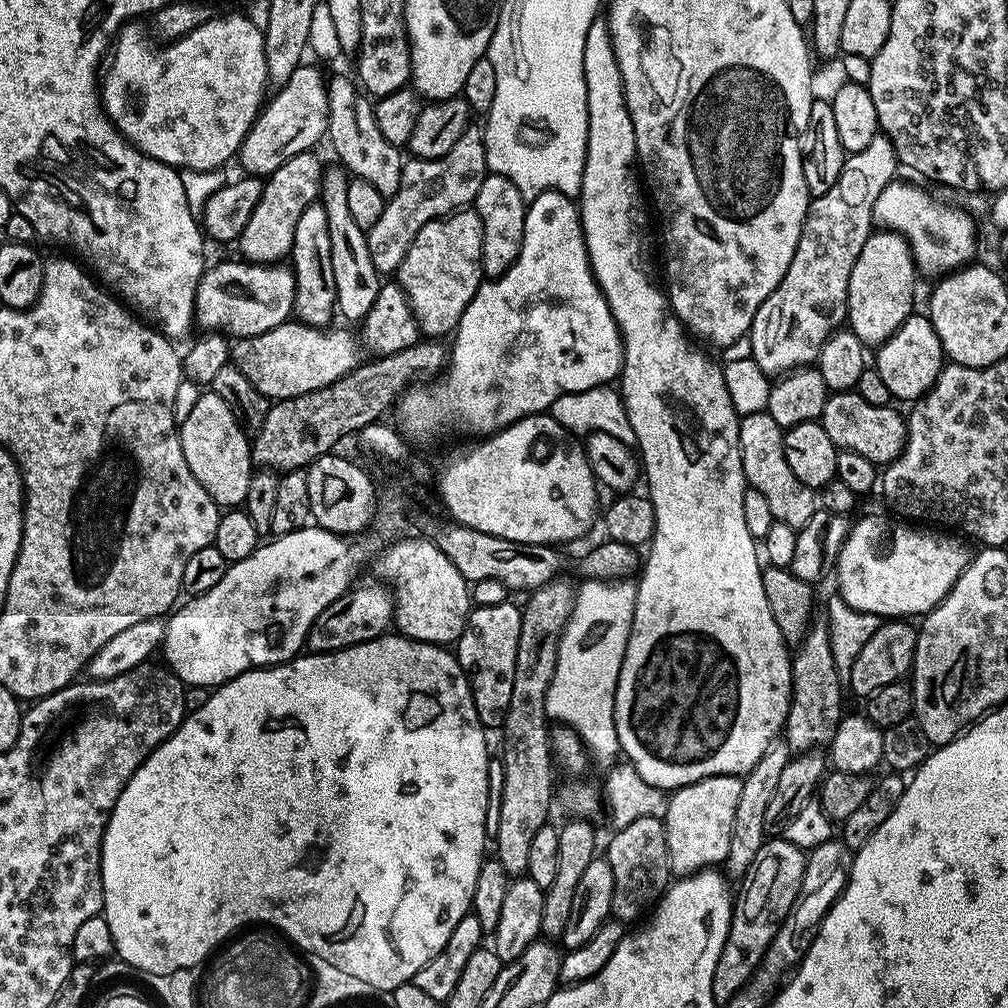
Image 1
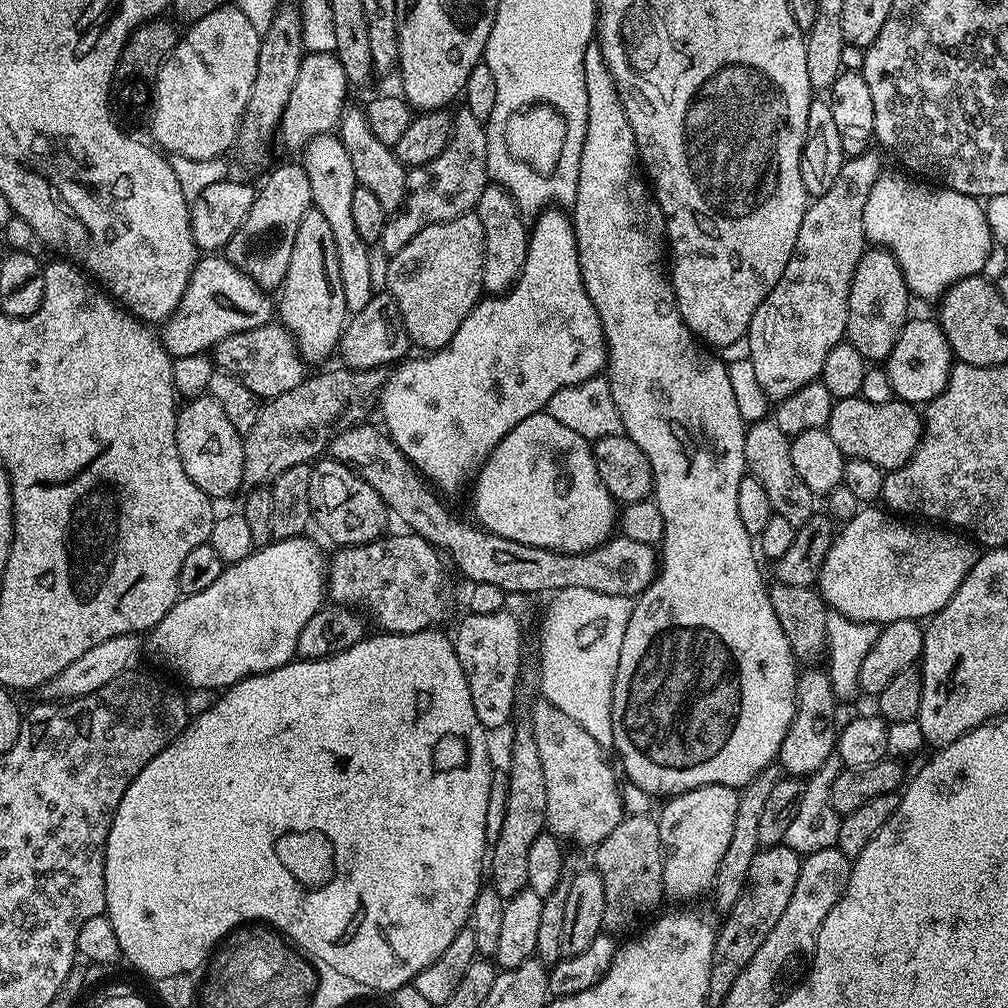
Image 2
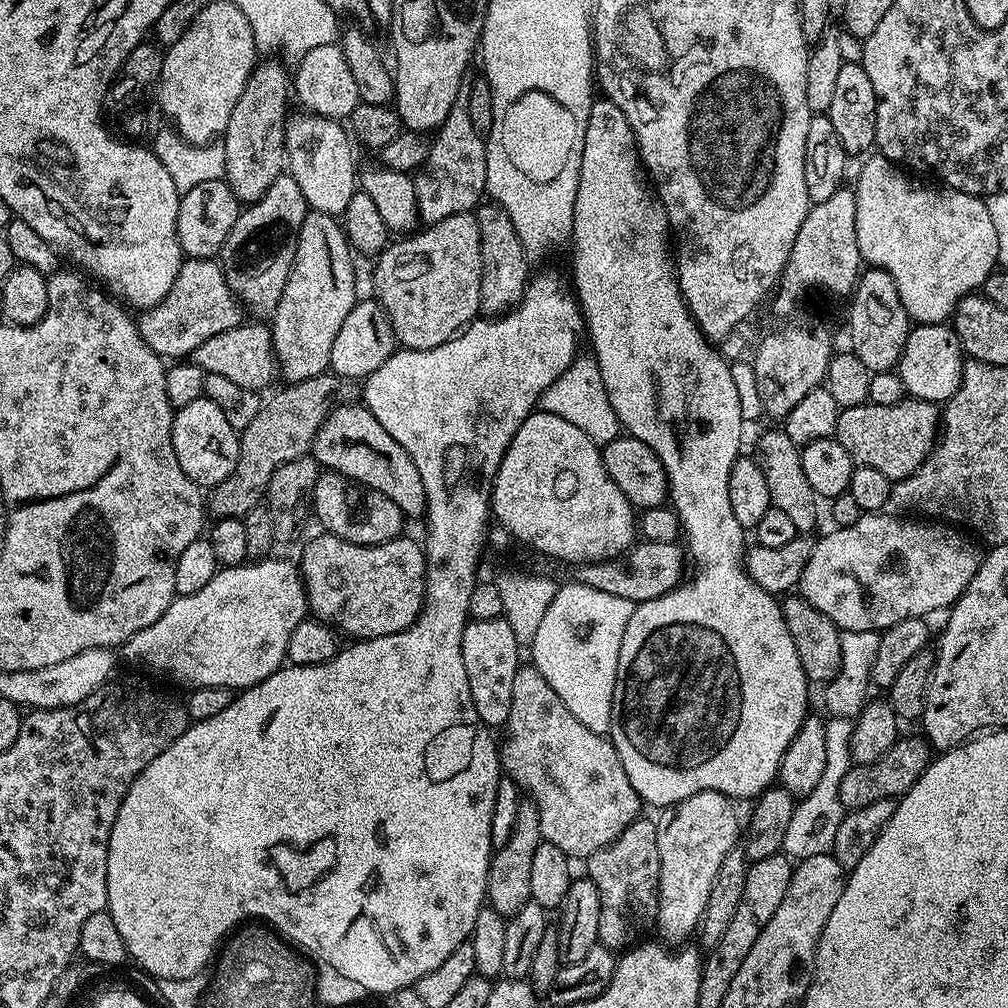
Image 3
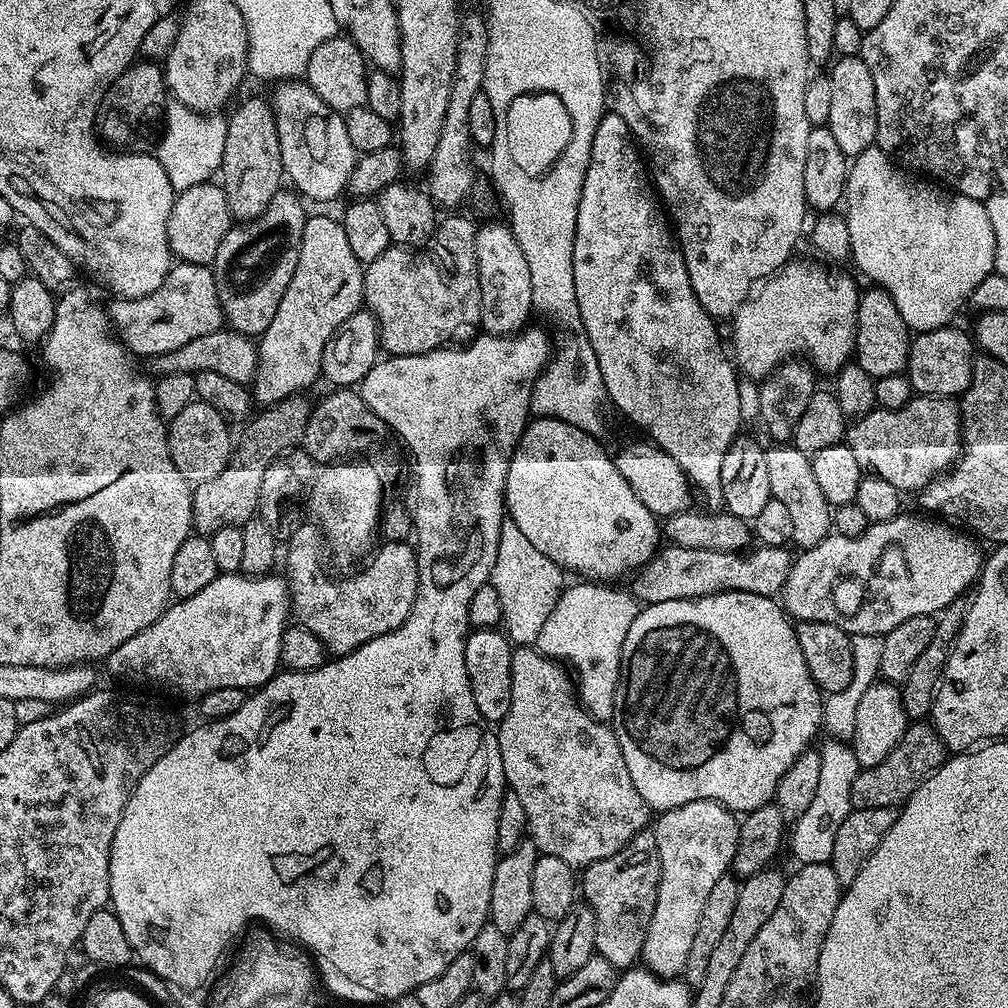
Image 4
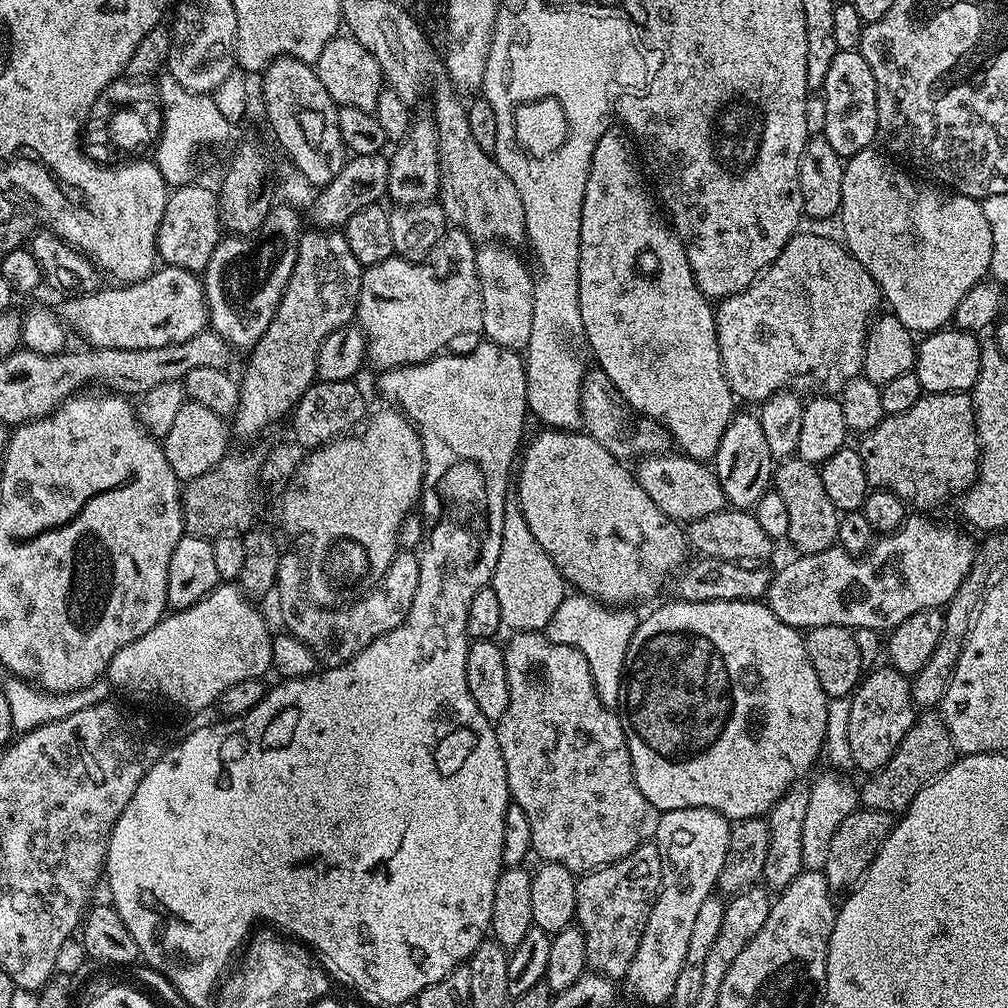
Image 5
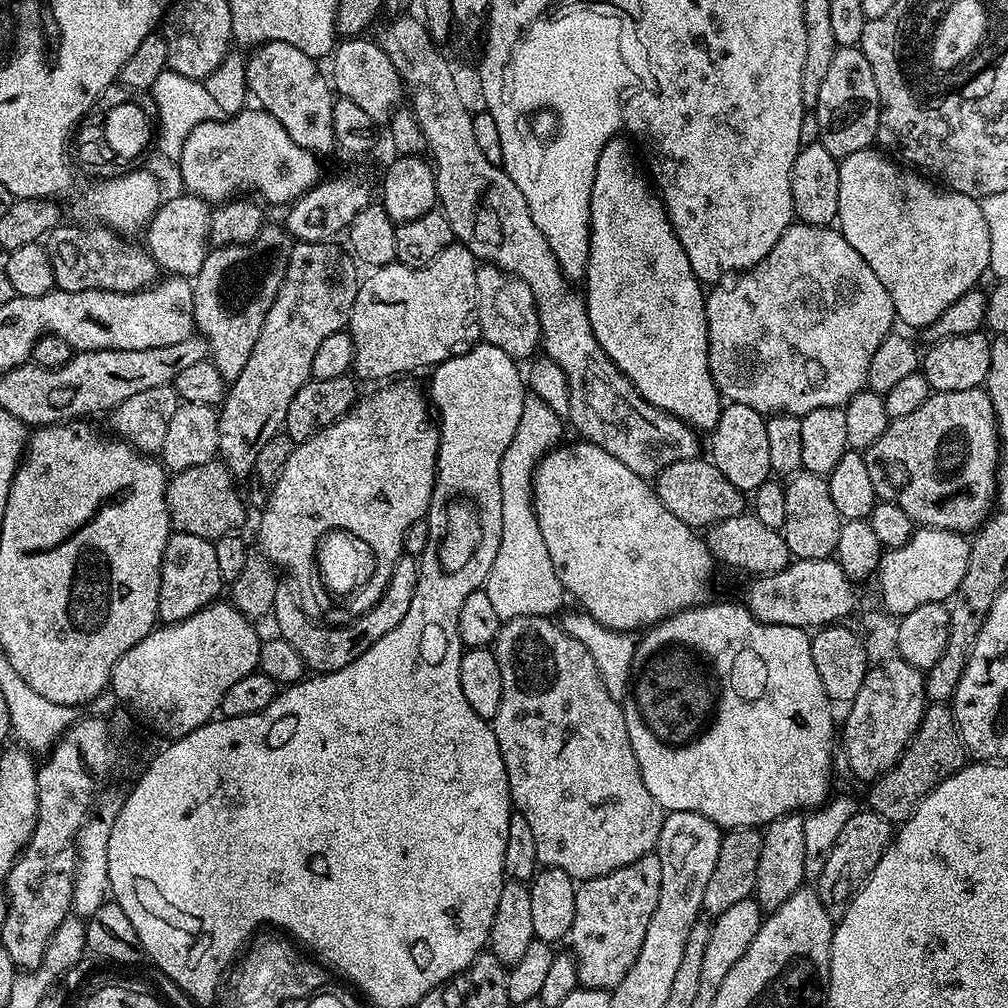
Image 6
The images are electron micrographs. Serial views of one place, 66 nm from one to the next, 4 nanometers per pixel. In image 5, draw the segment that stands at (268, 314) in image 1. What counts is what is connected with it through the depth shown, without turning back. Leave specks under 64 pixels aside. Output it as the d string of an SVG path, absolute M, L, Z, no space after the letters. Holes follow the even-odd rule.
M160 266L152 275L137 284L101 287L95 292L76 294L64 304L62 320L73 333L88 339L93 348L117 348L118 350L154 350L158 346L174 346L194 338L194 334L209 327L208 307L204 297L204 282L197 273L181 268Z

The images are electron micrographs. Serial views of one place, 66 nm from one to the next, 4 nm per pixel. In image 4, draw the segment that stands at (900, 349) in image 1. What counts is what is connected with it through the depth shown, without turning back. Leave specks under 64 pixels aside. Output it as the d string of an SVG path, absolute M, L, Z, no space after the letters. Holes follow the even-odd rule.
M957 326L922 332L911 337L908 346L906 375L912 384L913 393L922 396L947 396L959 398L970 386L974 340Z

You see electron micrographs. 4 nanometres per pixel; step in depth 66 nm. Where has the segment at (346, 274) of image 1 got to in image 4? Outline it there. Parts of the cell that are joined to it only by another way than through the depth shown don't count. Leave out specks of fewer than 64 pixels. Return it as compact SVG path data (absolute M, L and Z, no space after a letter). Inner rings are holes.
M291 78L277 83L275 88L270 103L276 119L284 175L289 181L292 179L291 187L301 197L317 200L320 204L345 195L358 153L346 134L343 115L326 106L303 79Z

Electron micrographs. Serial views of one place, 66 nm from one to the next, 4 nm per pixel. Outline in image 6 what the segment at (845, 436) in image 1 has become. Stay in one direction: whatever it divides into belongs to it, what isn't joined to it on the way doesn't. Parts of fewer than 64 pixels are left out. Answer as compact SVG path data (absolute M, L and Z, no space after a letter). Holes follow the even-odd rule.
M983 387L932 392L906 418L889 420L882 438L863 449L862 455L877 497L885 504L902 506L913 525L972 534L993 511L996 469L1000 467L1000 432L996 428L994 406Z

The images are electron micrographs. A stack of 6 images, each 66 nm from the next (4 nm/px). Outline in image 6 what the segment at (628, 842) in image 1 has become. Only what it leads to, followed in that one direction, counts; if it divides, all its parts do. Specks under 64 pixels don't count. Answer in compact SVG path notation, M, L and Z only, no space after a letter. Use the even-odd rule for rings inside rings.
M655 854L638 858L630 866L622 866L610 874L583 881L574 898L574 922L570 933L570 954L578 966L580 984L586 988L616 988L626 970L634 966L646 926L654 918L658 894L662 890L662 862Z

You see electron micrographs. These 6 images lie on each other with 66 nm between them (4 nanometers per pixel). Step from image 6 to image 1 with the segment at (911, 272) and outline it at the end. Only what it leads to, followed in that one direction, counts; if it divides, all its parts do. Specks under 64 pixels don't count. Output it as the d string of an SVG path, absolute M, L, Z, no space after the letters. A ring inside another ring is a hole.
M893 180L886 186L886 190L882 190L882 194L878 194L872 215L875 227L900 233L908 241L916 267L923 275L925 272L931 278L936 278L967 265L976 252L975 222L962 209L952 204L943 204L928 196L918 185L903 184L902 180Z

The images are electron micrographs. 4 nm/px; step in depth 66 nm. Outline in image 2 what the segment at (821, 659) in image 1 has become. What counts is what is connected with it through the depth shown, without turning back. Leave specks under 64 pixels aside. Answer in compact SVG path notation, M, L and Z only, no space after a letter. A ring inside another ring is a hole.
M820 666L804 671L799 673L796 681L796 713L786 730L786 738L782 738L778 757L779 767L792 778L807 778L817 772L835 753L838 735L838 725L834 722L838 701L827 671Z

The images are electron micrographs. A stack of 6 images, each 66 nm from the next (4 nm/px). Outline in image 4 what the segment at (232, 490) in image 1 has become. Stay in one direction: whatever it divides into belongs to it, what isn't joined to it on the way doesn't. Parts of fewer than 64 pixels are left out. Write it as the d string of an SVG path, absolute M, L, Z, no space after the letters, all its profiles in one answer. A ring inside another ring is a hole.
M193 400L176 416L171 417L167 425L170 458L178 470L187 478L189 484L195 486L222 474L226 470L228 459L234 451L234 436L231 436L230 426L214 410L214 406L206 406L200 400Z

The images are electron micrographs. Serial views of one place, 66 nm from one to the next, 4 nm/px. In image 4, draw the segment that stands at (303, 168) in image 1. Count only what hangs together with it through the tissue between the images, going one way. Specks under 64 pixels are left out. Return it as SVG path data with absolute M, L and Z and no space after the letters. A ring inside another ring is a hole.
M295 191L276 192L274 198L270 198L270 206L266 206L258 218L237 223L229 228L226 238L222 238L222 246L218 246L218 254L212 259L210 267L216 279L218 302L231 331L259 338L266 326L270 326L274 314L278 314L278 302L282 302L282 294L286 294L286 286L290 286L290 278L294 278L294 266L298 266L298 250L302 250L302 230L309 217L309 213L304 212L303 203L305 201Z

